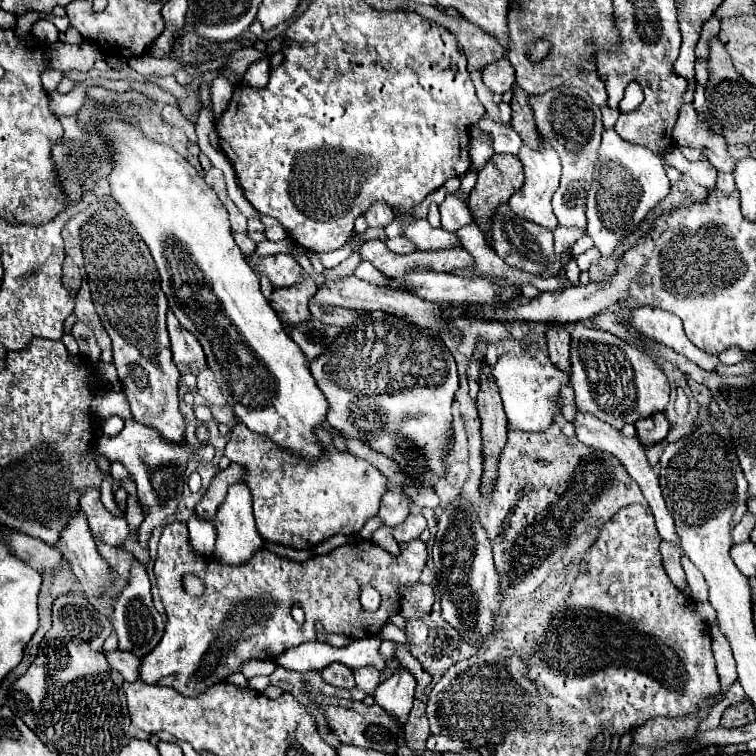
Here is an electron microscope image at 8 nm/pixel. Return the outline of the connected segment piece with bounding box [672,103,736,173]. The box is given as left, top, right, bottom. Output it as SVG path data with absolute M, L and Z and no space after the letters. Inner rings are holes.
M684 103L682 105L680 117L678 117L678 121L674 125L674 131L672 131L672 137L674 137L678 147L700 149L718 171L726 171L726 173L734 171L736 159L728 157L728 151L726 151L726 145L724 145L724 137L712 133L698 119L698 113L696 113L692 103Z

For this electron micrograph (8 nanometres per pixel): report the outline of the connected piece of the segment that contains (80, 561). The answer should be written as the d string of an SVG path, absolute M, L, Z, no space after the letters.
M84 513L72 517L56 547L62 551L64 559L70 561L70 567L88 597L100 597L108 589L112 569L96 551L96 541L92 539Z

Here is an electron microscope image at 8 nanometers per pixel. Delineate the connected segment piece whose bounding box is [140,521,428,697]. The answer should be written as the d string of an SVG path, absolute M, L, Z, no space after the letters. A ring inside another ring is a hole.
M174 521L166 525L162 531L162 537L158 543L158 557L154 563L156 583L160 589L162 603L166 607L166 619L168 619L166 631L160 643L154 647L154 651L142 657L140 679L148 683L158 683L158 685L170 685L180 695L196 697L204 693L204 689L212 687L214 683L224 681L232 673L238 673L244 661L276 659L280 653L288 651L290 647L296 647L304 641L316 641L316 629L314 629L316 621L322 621L326 633L342 633L352 639L374 637L388 623L388 619L400 611L400 599L402 599L400 591L420 581L420 573L426 567L426 557L428 557L428 551L422 539L414 539L404 545L400 543L398 555L388 553L386 549L382 549L372 541L356 541L356 543L342 545L328 555L310 557L308 561L302 561L302 563L286 557L278 557L268 549L260 549L242 565L226 565L218 561L218 557L214 555L198 555L190 545L186 523ZM186 573L198 575L204 581L206 585L204 595L190 597L184 591L182 577ZM364 585L372 585L382 595L380 609L374 613L364 611L360 605L360 589ZM294 605L300 605L302 611L306 613L306 621L302 625L298 625L290 615L290 609Z

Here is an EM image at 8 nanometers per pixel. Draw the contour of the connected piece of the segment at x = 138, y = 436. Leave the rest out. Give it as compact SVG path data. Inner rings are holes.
M128 419L122 433L118 433L116 437L102 437L98 441L96 449L98 449L98 453L104 453L104 457L108 461L122 463L132 473L132 477L136 481L138 497L140 497L142 505L148 509L148 517L144 519L144 523L140 525L140 531L138 531L138 541L142 547L148 545L152 529L162 525L168 515L176 513L178 501L182 497L184 471L186 471L186 463L188 463L190 455L196 453L202 461L212 461L212 457L214 457L214 447L210 443L204 443L196 451L190 447L188 441L182 441L182 443L166 441L156 429L140 425L134 419Z

